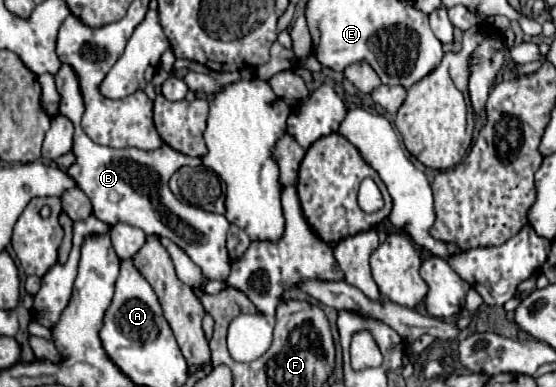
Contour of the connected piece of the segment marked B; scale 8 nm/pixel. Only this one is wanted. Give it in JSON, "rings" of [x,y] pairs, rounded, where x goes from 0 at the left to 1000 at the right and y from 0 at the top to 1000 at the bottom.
{"rings":[[[113,165],[99,191],[99,222],[110,253],[106,295],[121,300],[135,326],[131,351],[131,398],[135,424],[121,434],[121,450],[135,465],[135,475],[156,501],[167,527],[167,553],[207,584],[210,574],[225,574],[232,584],[254,589],[268,610],[297,610],[311,620],[336,661],[369,698],[369,718],[376,724],[405,724],[412,708],[412,656],[405,641],[405,605],[412,594],[412,574],[405,558],[379,553],[358,543],[344,527],[326,527],[304,491],[304,460],[333,424],[362,424],[362,408],[344,408],[293,372],[282,388],[250,388],[250,382],[196,382],[171,372],[146,331],[149,295],[149,248],[142,233],[142,212],[124,165]]]}

